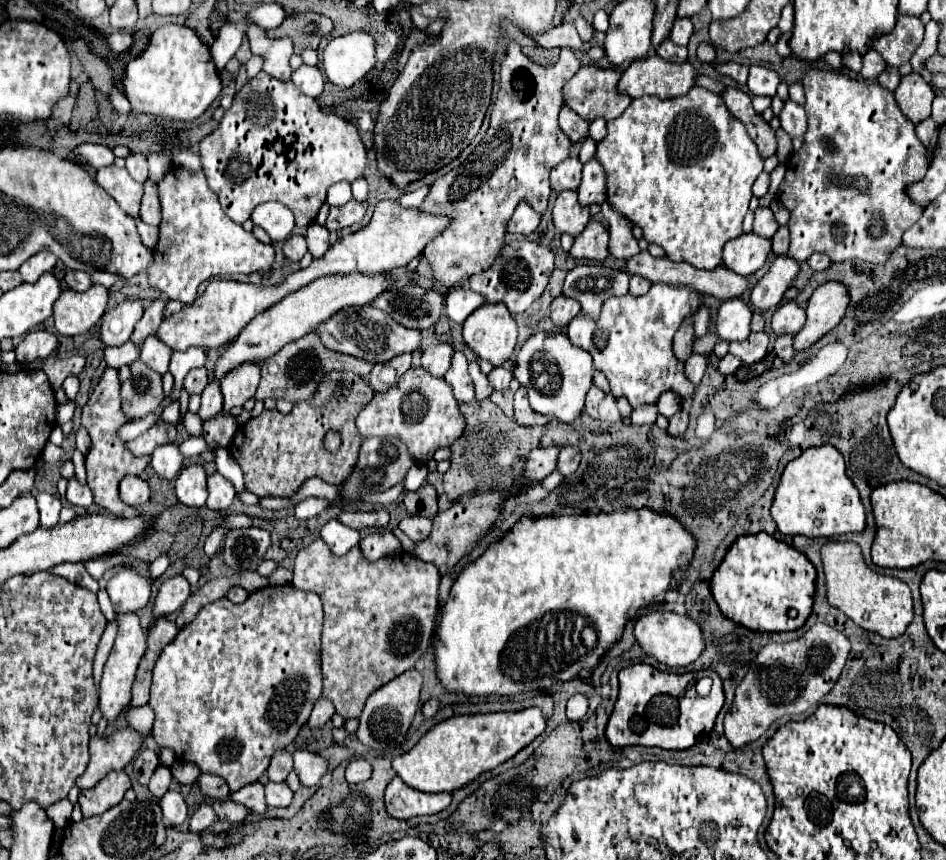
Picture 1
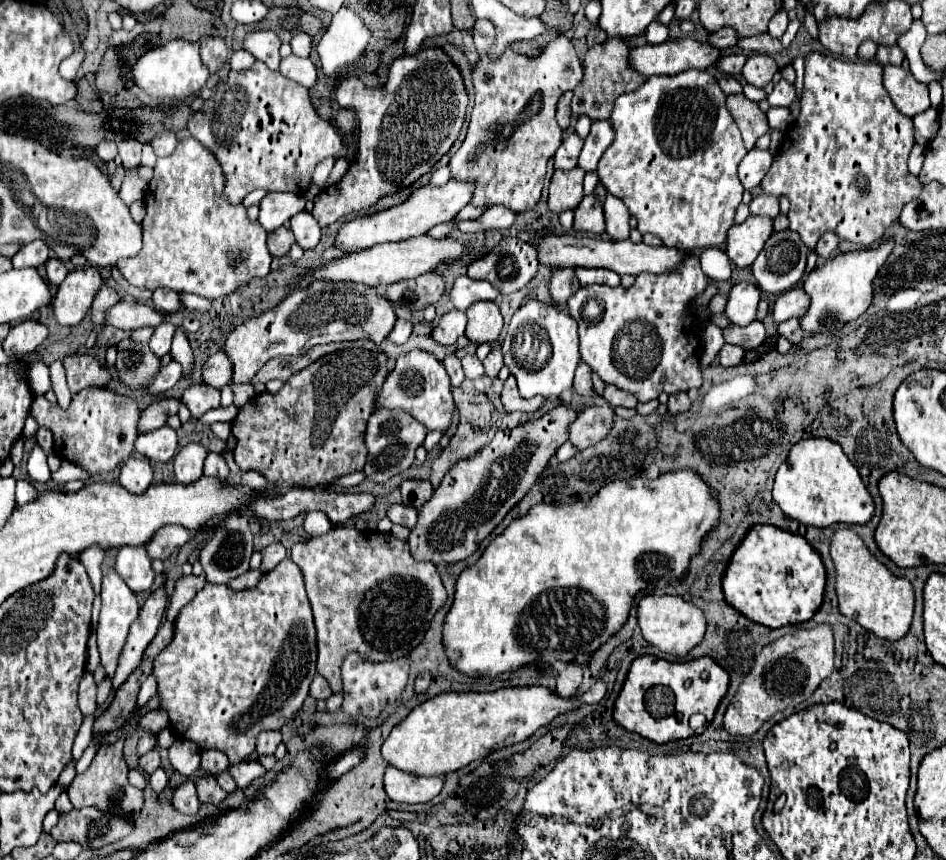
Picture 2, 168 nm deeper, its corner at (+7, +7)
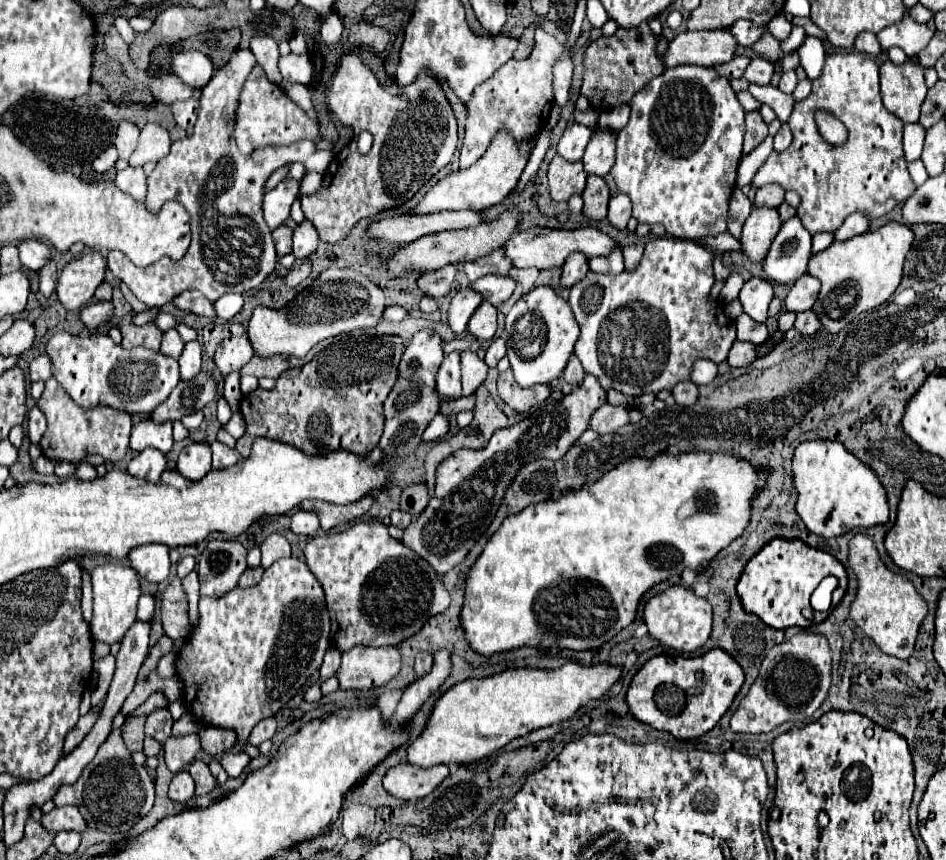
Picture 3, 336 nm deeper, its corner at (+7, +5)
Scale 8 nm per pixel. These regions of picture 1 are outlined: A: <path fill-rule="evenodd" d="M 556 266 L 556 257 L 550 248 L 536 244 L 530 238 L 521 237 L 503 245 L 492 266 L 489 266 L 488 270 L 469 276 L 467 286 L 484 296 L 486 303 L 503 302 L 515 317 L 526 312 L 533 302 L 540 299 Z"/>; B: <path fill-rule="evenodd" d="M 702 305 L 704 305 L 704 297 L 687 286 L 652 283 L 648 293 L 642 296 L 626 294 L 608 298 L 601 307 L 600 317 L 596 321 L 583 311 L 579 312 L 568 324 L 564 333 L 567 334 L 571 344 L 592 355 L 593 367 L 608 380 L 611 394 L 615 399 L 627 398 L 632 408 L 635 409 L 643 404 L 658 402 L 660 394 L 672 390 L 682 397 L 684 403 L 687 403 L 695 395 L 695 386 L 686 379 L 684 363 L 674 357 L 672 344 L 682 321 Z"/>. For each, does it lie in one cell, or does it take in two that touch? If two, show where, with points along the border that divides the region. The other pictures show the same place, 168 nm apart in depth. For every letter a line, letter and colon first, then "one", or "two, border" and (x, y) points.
A: one
B: one

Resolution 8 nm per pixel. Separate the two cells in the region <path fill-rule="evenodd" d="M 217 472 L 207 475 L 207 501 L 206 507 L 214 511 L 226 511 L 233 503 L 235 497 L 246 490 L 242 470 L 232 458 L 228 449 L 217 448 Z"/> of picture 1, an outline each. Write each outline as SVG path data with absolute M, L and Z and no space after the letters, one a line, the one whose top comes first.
M217 448L214 450L216 454L217 471L221 476L227 478L234 486L234 491L240 497L240 493L246 490L242 470L237 462L232 458L228 449Z
M218 471L212 475L207 475L207 501L206 507L214 511L226 511L233 503L237 492L227 478L221 476Z

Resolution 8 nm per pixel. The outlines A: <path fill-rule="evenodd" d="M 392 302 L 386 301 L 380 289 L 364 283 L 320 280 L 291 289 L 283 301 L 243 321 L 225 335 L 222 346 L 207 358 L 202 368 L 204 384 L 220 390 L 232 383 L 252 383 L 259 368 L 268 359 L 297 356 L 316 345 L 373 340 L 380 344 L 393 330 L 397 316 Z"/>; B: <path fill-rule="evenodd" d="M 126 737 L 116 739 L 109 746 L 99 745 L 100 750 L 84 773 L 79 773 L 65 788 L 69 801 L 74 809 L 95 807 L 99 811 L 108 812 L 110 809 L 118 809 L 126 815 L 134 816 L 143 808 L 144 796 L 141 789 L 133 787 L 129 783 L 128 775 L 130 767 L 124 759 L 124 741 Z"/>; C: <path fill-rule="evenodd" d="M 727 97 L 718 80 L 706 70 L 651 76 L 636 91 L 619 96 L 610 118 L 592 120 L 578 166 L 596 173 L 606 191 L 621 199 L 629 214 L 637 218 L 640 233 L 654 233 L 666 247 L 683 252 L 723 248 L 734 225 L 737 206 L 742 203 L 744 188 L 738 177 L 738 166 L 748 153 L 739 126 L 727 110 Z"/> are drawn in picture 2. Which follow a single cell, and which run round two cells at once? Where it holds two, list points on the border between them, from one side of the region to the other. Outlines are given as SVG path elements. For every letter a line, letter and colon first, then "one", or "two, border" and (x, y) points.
A: two, border (222, 346), (232, 364), (231, 381)
B: one
C: two, border (610, 118), (613, 140), (600, 156), (596, 165), (596, 172)

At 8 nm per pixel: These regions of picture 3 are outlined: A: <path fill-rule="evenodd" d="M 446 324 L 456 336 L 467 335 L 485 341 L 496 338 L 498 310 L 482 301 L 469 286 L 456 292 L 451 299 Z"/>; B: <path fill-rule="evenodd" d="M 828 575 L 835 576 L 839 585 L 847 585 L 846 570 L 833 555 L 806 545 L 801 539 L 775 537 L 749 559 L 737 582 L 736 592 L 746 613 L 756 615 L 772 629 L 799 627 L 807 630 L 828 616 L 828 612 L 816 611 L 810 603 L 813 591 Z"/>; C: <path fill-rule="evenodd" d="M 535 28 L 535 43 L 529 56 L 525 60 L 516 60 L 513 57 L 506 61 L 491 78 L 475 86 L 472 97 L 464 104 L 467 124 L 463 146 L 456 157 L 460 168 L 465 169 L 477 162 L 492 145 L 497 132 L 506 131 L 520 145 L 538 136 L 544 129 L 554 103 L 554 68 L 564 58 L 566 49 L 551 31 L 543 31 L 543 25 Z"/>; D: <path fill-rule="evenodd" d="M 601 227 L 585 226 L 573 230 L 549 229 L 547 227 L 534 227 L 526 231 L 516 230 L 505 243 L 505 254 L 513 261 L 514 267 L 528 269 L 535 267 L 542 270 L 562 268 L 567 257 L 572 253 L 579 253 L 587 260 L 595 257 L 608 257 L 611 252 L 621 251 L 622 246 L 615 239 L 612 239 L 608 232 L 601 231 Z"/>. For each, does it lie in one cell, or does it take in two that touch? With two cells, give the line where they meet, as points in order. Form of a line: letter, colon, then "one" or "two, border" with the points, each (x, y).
A: two, border (482, 301), (469, 317), (465, 328), (466, 332)
B: one
C: one
D: one

